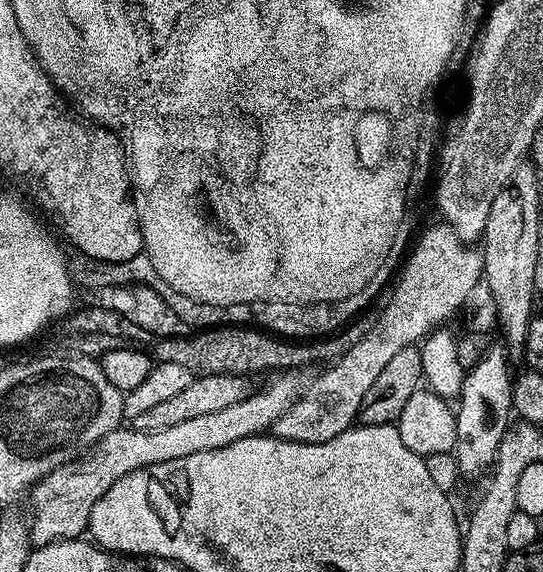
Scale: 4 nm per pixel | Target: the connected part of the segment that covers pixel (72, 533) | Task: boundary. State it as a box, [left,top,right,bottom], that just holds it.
[30,374,302,548]

